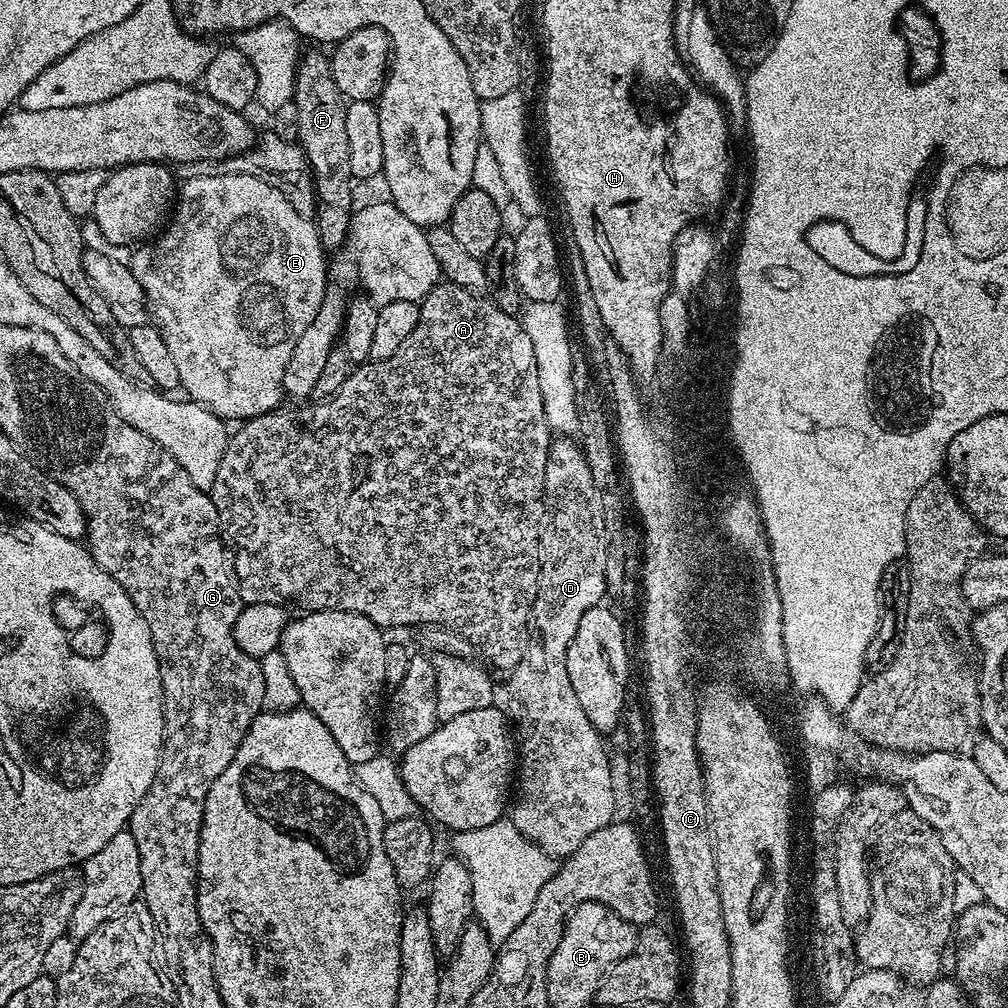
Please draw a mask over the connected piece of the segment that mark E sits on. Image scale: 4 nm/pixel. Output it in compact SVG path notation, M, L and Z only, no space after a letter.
M231 170L225 172L225 176L209 174L183 181L178 188L178 199L175 201L170 223L155 239L141 243L131 253L130 267L134 278L138 278L138 286L142 286L144 303L151 319L165 340L171 357L174 358L180 379L179 387L188 391L189 393L185 393L195 403L204 405L221 420L243 422L253 420L255 416L261 416L267 412L277 411L281 407L280 399L285 399L286 396L284 375L290 358L298 346L298 338L302 338L306 326L314 322L314 314L318 314L318 306L322 306L324 287L328 285L328 264L326 263L326 249L320 244L320 235L316 233L315 223L303 217L302 214L298 214L280 188L276 189L274 185L267 184L269 181L262 176L238 174Z

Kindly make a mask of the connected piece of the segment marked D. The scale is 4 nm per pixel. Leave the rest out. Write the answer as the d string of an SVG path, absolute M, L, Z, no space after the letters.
M553 439L552 447L548 449L548 465L546 466L546 478L544 479L544 503L546 505L546 516L550 521L550 532L552 528L552 541L549 544L547 541L546 547L542 552L540 562L540 591L535 602L532 604L532 615L528 625L528 646L524 650L522 662L518 662L518 666L507 673L508 704L506 703L506 712L510 717L511 723L514 725L514 736L518 741L518 775L514 780L514 799L510 804L510 819L513 826L524 835L525 840L530 840L533 844L537 844L543 852L553 858L567 858L571 856L573 852L578 850L578 846L582 846L582 842L586 842L586 838L590 838L590 834L594 834L594 830L602 830L607 824L613 823L614 817L618 812L618 809L613 805L609 753L606 749L604 750L604 744L600 741L603 740L601 733L596 731L595 726L590 722L590 718L586 718L586 710L582 710L582 706L578 702L578 697L574 694L574 686L570 684L570 674L567 670L566 656L568 654L568 647L572 645L572 640L576 636L578 622L582 622L582 616L591 608L597 607L603 601L600 599L606 596L606 589L608 587L606 562L607 552L610 547L610 540L608 540L610 538L609 524L603 514L606 500L605 497L600 497L600 492L596 489L596 480L592 477L593 465L585 455L585 449L579 443L576 443L577 445L571 444L568 440L571 439Z

